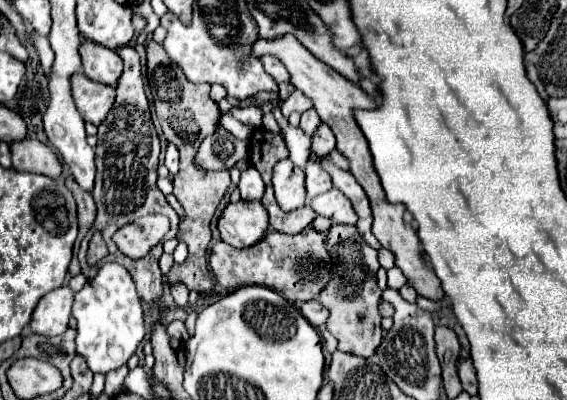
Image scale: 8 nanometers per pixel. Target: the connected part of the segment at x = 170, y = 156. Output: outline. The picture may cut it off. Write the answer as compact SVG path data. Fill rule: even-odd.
M169 144L167 150L165 150L165 166L169 168L169 172L171 172L173 176L175 176L177 170L179 170L179 152L177 152L177 148L175 148L173 144Z

